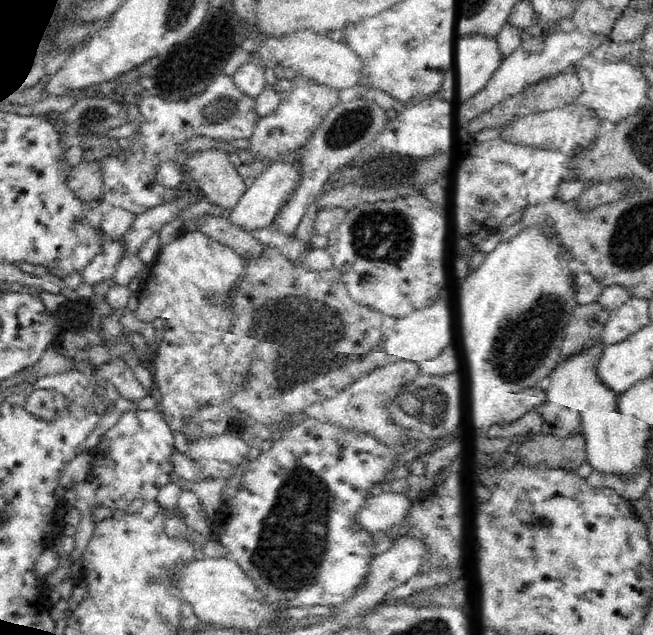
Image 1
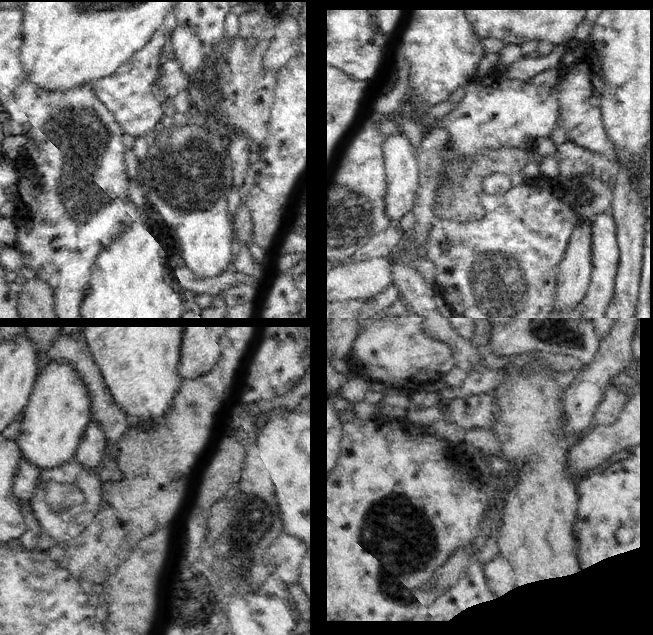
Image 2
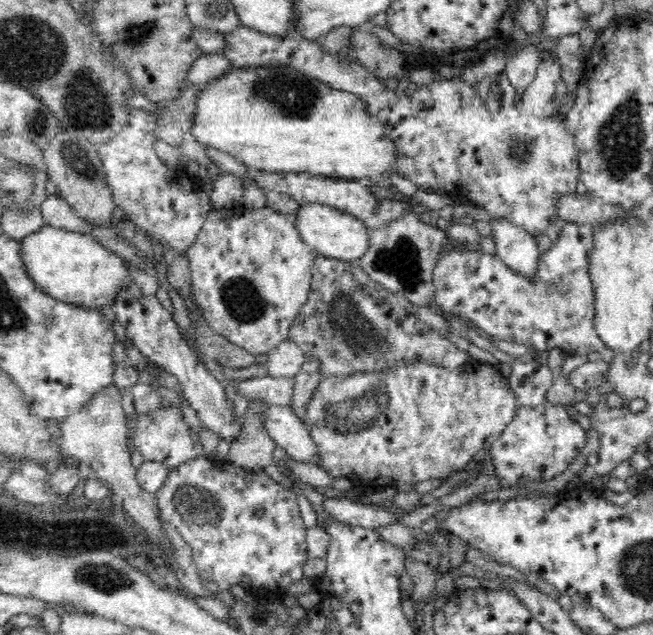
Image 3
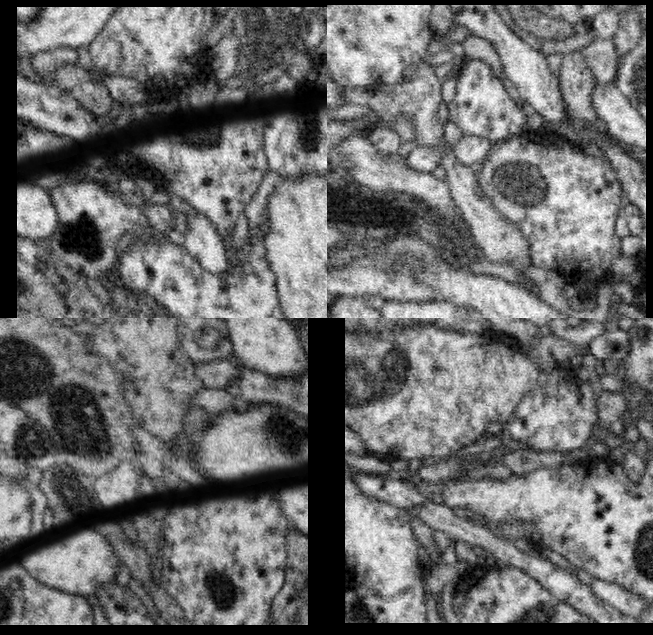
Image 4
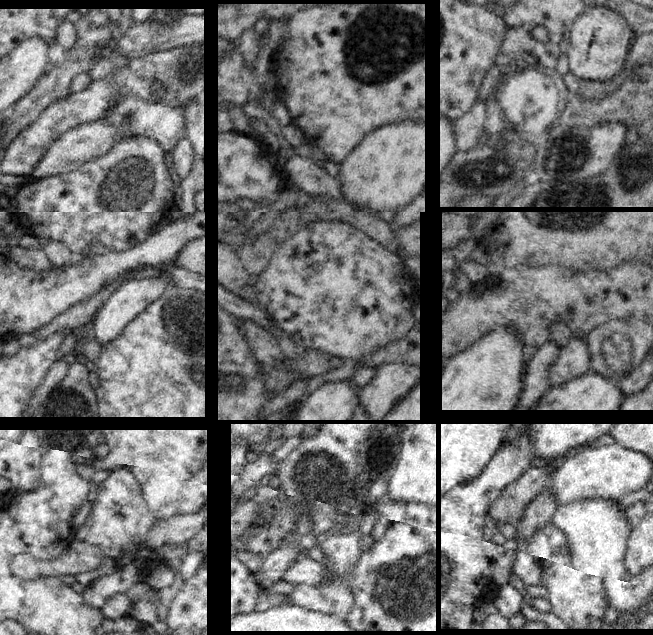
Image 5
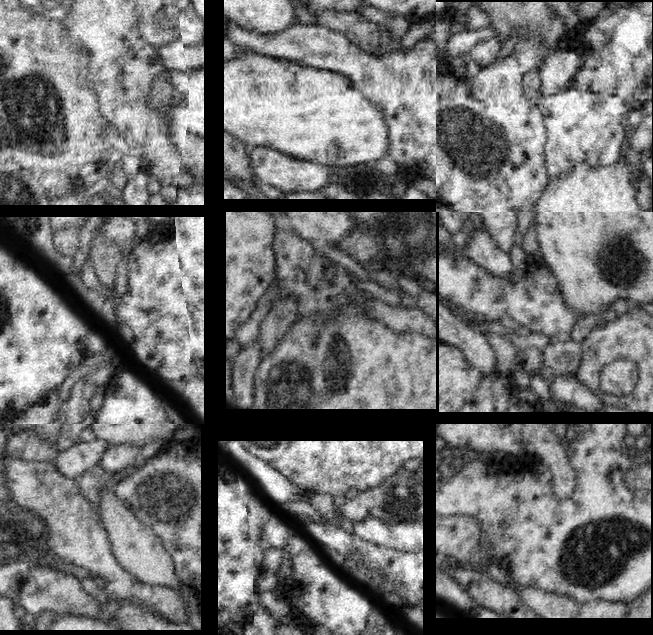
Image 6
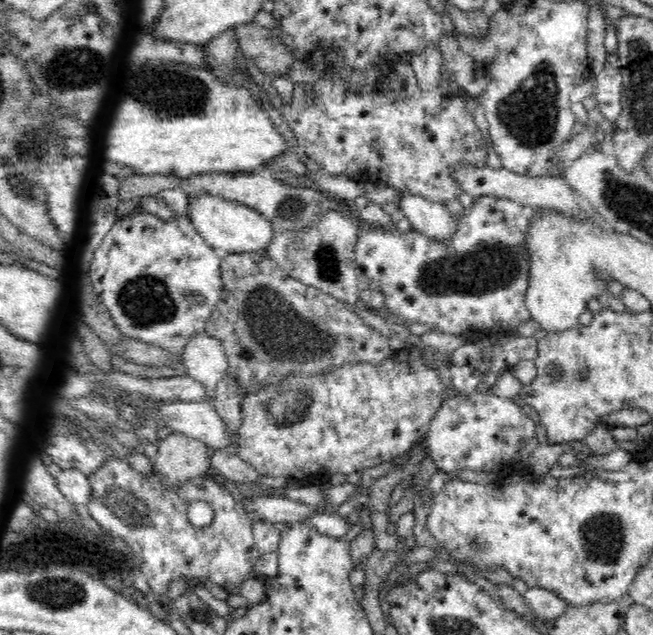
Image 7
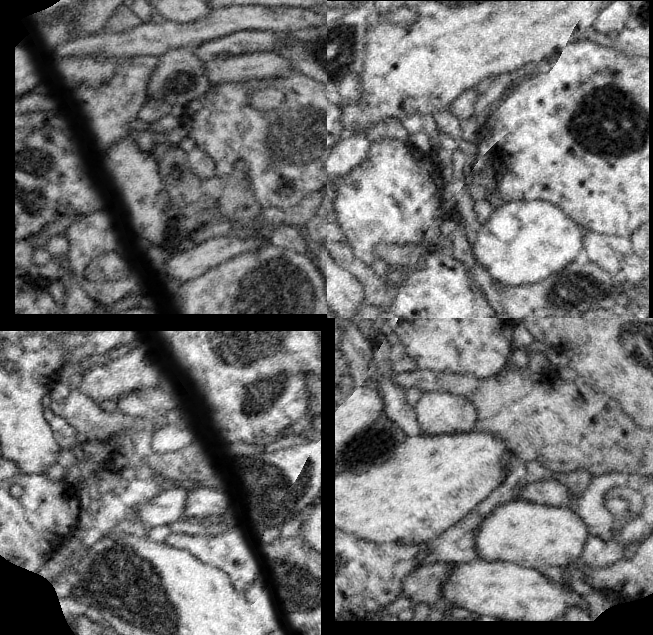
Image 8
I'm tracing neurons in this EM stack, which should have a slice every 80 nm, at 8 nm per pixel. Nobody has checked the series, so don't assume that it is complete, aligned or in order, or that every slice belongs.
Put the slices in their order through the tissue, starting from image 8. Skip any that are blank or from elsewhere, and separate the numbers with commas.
8, 2, 5, 6, 4, 3, 7, 1

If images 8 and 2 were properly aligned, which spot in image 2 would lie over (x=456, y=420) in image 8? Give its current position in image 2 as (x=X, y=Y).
(x=186, y=358)

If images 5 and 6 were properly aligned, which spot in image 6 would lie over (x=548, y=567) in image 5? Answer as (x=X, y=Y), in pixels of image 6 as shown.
(x=418, y=2)

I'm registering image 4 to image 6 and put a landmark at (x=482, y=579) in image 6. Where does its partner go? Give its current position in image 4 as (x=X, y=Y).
(x=563, y=571)

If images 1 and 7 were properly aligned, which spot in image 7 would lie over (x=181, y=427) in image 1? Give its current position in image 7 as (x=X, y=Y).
(x=427, y=411)

